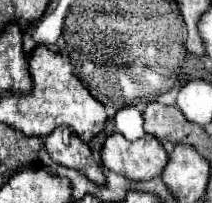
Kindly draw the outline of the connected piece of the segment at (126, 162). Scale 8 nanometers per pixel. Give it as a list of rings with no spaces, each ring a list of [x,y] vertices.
[[[122,134],[106,138],[100,152],[104,168],[126,176],[128,180],[150,180],[162,174],[168,154],[158,138],[126,140]]]

